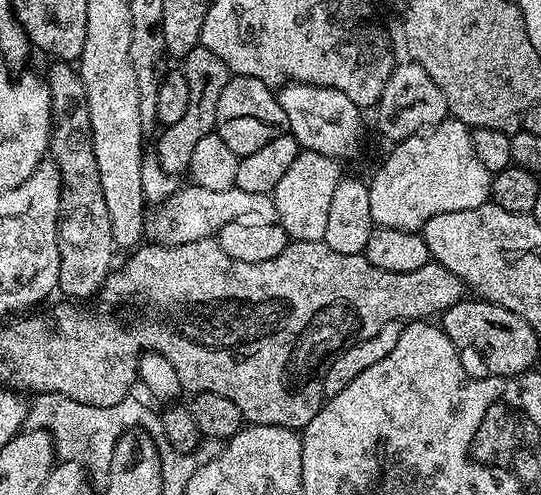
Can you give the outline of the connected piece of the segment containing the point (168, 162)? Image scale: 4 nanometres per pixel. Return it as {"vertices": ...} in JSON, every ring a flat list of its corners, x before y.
{"vertices":[[200,46,183,57,183,64,185,77,191,86,191,102,187,102,187,111,183,113,183,118,179,118,179,122,166,124,160,129,161,138,157,142,155,155,156,164,172,174,188,173,191,154,199,138,210,135,216,129,219,94,223,94,223,86,227,86,231,75,219,54,211,54,211,50]]}

